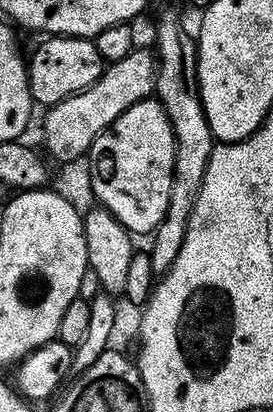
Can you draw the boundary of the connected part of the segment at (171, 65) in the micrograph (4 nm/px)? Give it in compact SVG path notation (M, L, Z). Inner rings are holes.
M164 18L156 26L154 53L158 59L154 94L164 106L172 131L176 134L176 163L170 184L170 200L166 204L164 218L156 225L150 238L152 269L166 272L172 267L182 248L182 240L186 240L190 216L198 204L198 192L202 192L202 180L210 164L214 139L200 99L200 85L196 79L196 42L193 35L191 38L180 31L178 19Z

